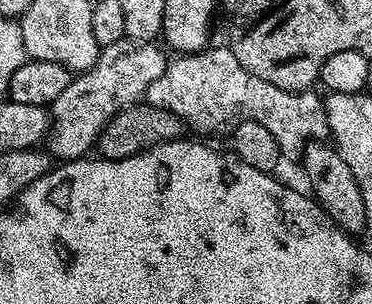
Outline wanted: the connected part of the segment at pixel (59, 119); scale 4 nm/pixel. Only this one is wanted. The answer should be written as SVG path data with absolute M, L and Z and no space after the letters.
M128 38L121 39L113 45L102 47L95 66L74 75L67 90L63 90L63 94L59 94L59 98L55 98L51 106L51 131L47 137L47 145L49 144L50 148L48 151L54 157L58 156L56 158L58 161L80 160L88 157L94 151L99 134L107 126L107 122L115 118L115 114L119 114L125 108L133 107L144 97L147 86L151 86L151 82L155 82L155 78L163 74L167 63L167 56L164 56L157 47L156 43L140 44Z

